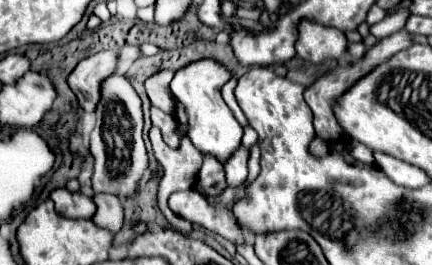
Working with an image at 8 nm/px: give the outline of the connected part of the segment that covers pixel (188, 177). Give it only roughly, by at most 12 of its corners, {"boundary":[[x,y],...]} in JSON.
{"boundary":[[151,128],[153,152],[165,170],[158,206],[175,229],[193,224],[169,208],[173,192],[194,189],[203,155],[186,136],[177,150]]}

